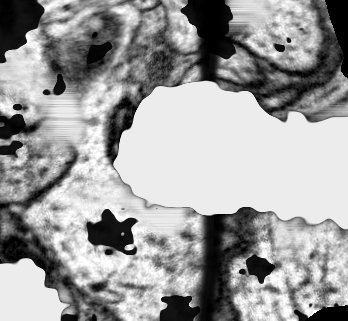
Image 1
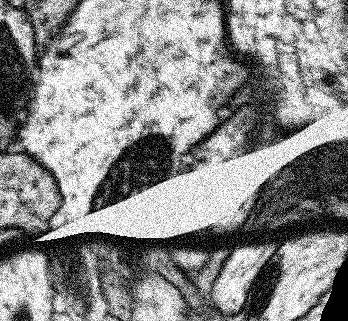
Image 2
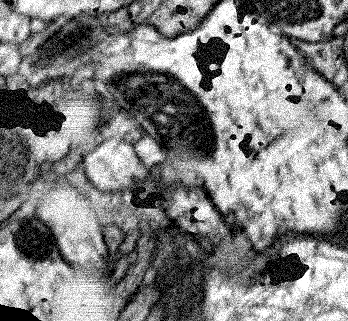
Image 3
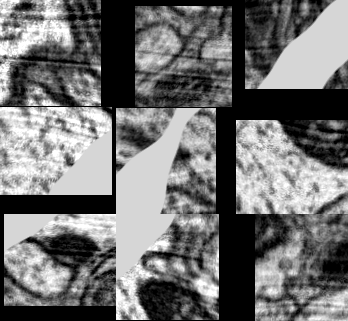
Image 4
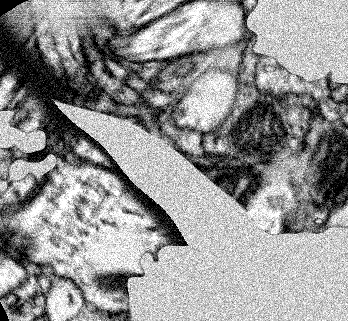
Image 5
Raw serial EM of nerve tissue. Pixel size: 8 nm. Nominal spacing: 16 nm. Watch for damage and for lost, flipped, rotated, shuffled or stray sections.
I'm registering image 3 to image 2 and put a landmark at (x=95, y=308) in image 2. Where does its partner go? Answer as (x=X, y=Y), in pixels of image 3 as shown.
(x=32, y=70)

